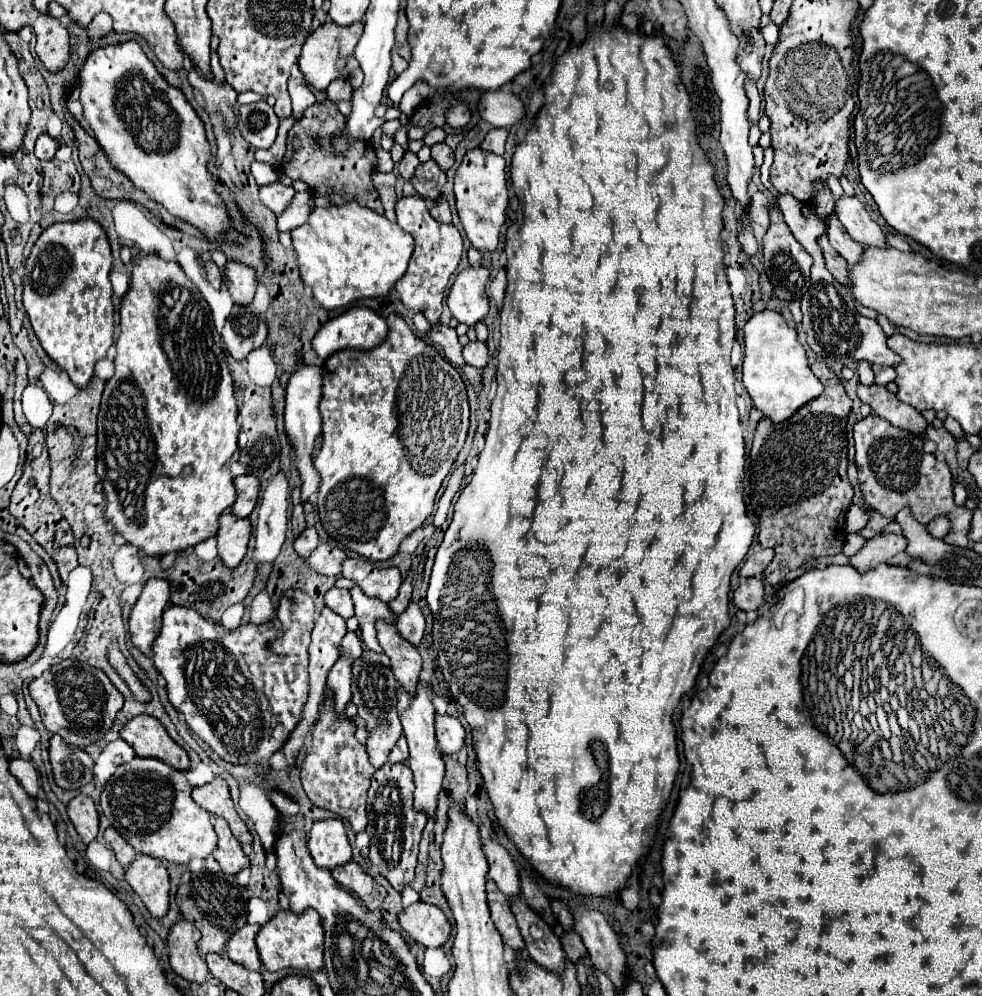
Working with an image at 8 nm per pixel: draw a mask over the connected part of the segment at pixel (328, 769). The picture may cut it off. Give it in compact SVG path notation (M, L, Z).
M325 689L323 703L319 709L319 719L313 727L311 747L305 755L305 761L301 765L301 781L307 797L323 809L331 809L339 817L347 819L355 833L363 831L367 827L367 791L371 785L371 777L375 773L375 767L369 763L369 755L365 751L365 745L361 745L355 737L357 725L347 715L337 715L333 693Z

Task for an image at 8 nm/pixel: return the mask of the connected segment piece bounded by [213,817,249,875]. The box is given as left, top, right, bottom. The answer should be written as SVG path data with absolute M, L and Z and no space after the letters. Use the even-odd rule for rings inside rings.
M215 817L215 833L219 837L219 843L213 851L213 857L221 865L221 871L233 875L239 873L243 867L247 867L249 857L243 853L237 839L233 839L233 833L229 831L229 823L225 823L225 819Z

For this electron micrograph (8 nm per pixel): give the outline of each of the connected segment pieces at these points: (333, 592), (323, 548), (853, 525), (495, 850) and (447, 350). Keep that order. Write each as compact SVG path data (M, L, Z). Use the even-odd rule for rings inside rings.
M329 589L329 593L325 593L325 605L333 611L337 611L339 615L343 615L345 619L349 619L353 615L353 601L347 589Z
M319 543L315 551L311 551L309 557L305 557L305 563L313 567L313 571L323 573L323 575L341 575L341 563L345 559L345 551L339 547L327 547L325 543Z
M851 504L847 510L845 519L846 531L849 531L849 533L857 533L865 525L865 509L859 505Z
M481 839L483 851L489 859L489 873L487 877L497 883L497 887L507 895L507 899L519 895L519 873L517 867L507 853L507 849L495 839Z
M441 323L431 325L431 329L429 329L429 339L443 349L445 357L447 357L453 365L459 365L459 367L461 367L461 365L465 363L463 357L461 357L461 345L459 345L459 341L457 341L455 329L443 327Z

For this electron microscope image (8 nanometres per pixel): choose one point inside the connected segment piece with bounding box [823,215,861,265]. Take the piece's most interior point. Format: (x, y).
(838, 237)

